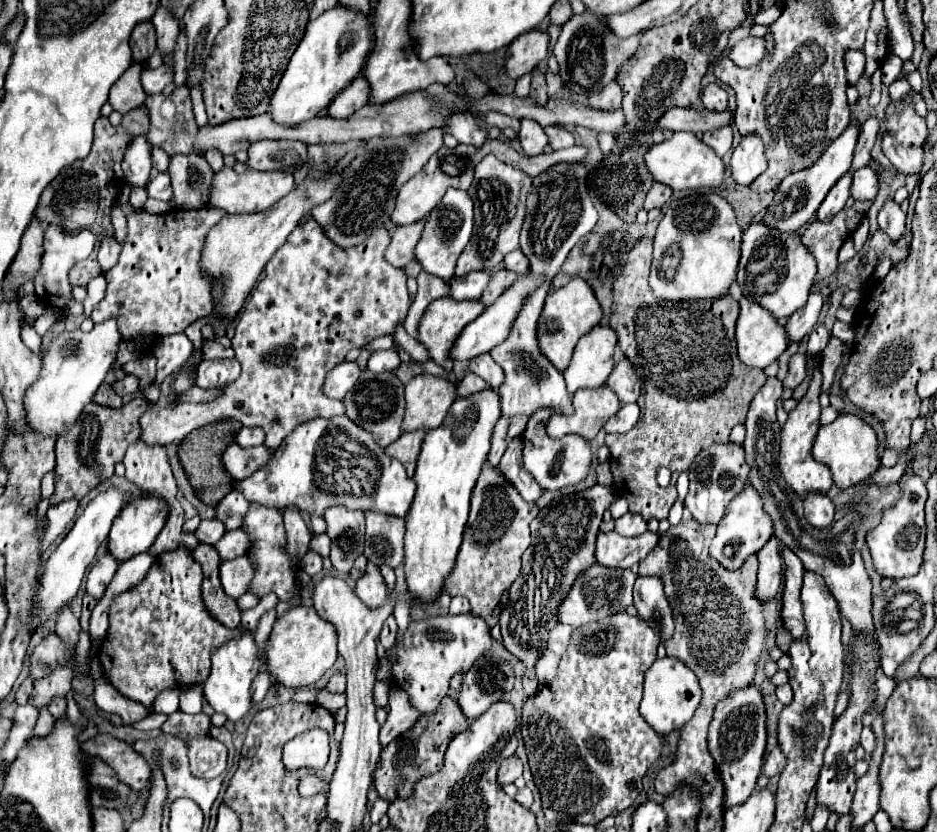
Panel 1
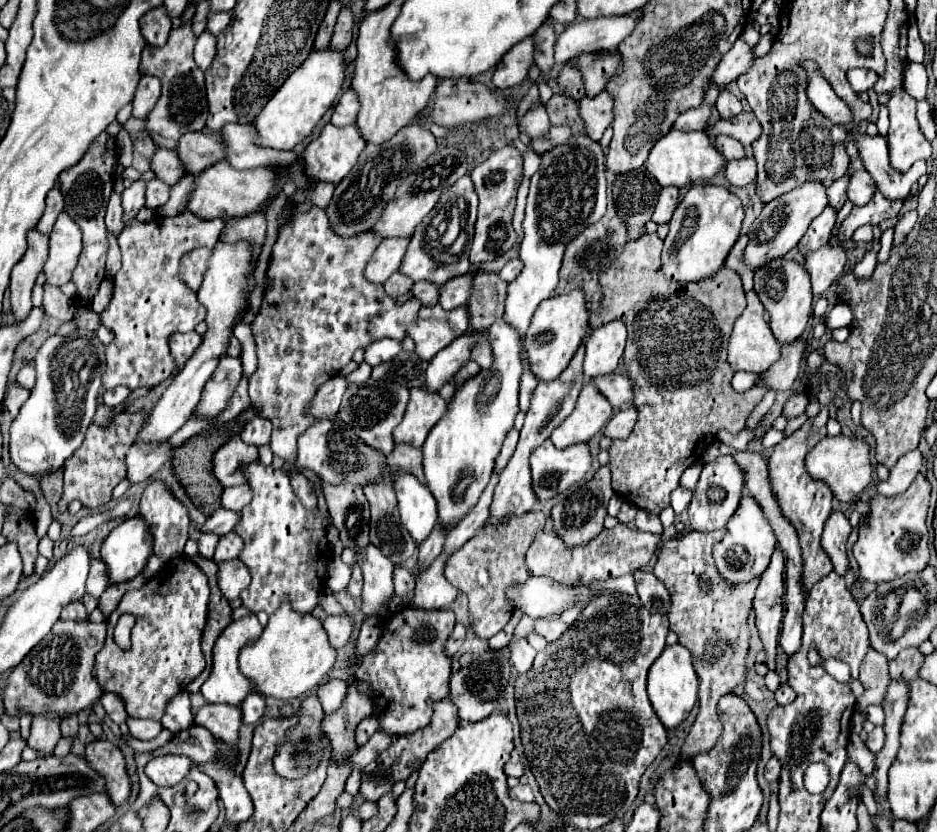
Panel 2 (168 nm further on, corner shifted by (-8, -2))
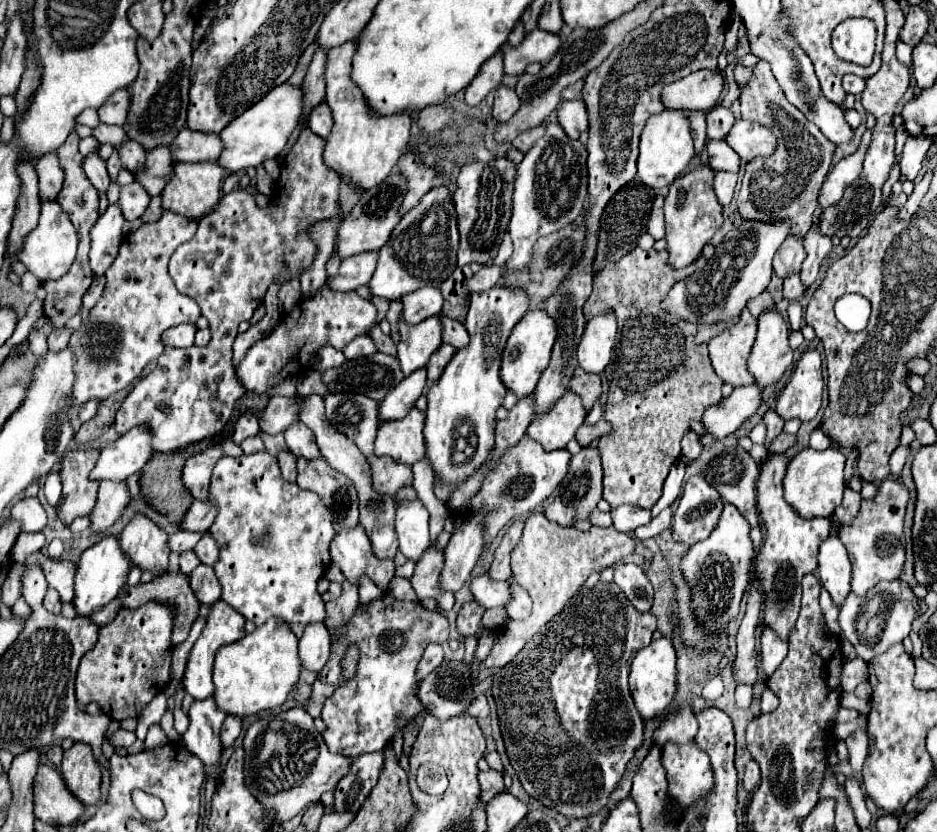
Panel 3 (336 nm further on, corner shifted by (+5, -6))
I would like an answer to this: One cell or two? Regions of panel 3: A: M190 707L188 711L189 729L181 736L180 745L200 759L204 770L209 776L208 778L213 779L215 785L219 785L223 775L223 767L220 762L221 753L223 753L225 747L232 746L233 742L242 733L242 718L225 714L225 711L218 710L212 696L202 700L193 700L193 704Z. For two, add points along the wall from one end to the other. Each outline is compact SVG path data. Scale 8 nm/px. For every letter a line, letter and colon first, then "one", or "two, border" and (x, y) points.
A: two, border (227, 714), (219, 731), (220, 742), (224, 747)

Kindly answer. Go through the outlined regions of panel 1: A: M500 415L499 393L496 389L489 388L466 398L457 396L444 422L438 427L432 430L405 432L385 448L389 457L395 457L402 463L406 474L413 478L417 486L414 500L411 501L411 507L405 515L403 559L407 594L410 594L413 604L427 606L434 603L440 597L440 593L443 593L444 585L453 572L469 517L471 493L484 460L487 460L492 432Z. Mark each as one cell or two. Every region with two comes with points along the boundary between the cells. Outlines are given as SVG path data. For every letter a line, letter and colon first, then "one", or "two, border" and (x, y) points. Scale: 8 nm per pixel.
A: two, border (427, 430), (421, 442), (413, 477)

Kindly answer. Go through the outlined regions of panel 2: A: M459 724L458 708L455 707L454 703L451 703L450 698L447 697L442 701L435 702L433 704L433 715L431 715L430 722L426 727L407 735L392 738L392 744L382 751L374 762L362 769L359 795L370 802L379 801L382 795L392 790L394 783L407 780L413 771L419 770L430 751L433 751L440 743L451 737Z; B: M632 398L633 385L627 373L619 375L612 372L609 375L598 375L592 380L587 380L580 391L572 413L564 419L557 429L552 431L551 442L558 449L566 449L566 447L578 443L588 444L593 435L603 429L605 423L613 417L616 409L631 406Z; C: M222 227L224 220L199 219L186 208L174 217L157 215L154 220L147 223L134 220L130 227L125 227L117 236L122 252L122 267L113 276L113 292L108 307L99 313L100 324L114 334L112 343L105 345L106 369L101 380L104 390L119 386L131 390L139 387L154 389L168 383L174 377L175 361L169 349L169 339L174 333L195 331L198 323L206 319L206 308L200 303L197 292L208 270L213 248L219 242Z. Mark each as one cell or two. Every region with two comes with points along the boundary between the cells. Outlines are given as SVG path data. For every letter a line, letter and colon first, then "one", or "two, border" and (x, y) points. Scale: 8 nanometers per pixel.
A: one
B: two, border (590, 380), (602, 395), (615, 409)
C: two, border (212, 248), (199, 246), (190, 249), (179, 261), (179, 278), (196, 292)

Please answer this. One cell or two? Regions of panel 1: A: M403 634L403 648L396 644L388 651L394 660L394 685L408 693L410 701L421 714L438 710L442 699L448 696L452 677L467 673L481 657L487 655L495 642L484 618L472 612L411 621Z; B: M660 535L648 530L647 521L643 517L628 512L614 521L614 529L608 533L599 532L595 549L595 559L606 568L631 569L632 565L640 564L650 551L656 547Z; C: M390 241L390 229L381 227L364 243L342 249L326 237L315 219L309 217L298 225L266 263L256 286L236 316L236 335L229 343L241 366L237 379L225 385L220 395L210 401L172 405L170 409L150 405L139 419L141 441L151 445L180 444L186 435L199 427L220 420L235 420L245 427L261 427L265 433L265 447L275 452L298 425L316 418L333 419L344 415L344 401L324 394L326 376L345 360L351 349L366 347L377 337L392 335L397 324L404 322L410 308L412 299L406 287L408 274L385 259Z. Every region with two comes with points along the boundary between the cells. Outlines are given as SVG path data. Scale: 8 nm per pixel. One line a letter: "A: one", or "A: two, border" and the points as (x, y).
A: one
B: two, border (612, 530), (621, 536), (636, 536), (647, 530)
C: one

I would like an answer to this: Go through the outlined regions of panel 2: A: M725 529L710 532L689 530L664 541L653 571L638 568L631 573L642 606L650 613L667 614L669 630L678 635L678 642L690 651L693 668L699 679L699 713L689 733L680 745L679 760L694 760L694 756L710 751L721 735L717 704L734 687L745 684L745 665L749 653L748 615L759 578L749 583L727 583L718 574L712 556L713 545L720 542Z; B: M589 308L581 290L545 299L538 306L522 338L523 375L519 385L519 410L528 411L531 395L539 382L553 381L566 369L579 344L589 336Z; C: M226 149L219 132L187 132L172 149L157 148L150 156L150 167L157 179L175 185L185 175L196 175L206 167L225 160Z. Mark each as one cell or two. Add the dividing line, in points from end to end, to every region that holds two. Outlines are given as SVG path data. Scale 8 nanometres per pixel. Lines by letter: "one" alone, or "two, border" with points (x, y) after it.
A: two, border (653, 571), (653, 574), (669, 593), (670, 603), (667, 614)
B: two, border (522, 350), (526, 358), (526, 365), (539, 381)
C: two, border (173, 149), (180, 162), (185, 174)

